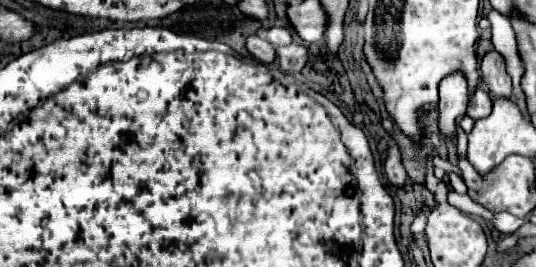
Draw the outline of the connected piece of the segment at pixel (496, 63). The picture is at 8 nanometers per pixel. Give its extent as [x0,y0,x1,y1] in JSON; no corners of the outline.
[481,50,513,98]

